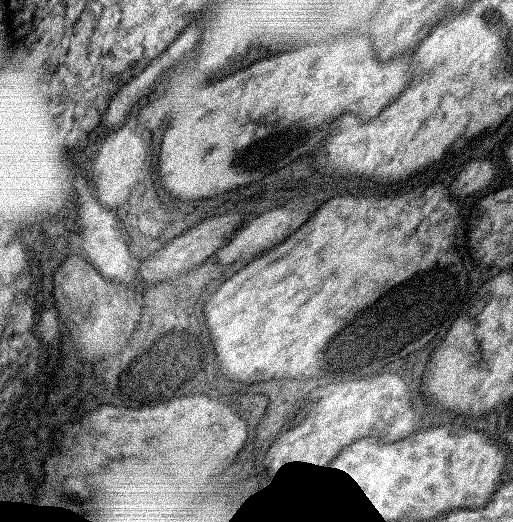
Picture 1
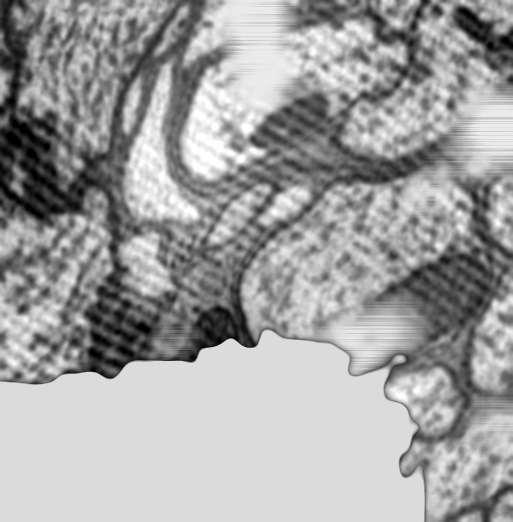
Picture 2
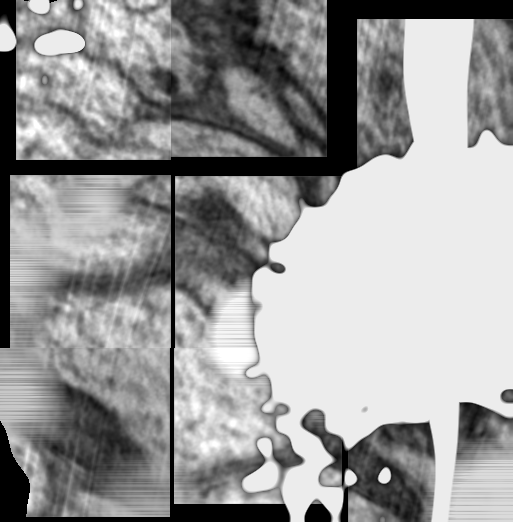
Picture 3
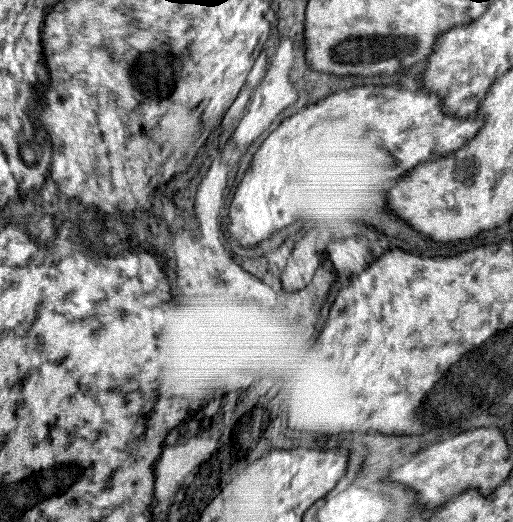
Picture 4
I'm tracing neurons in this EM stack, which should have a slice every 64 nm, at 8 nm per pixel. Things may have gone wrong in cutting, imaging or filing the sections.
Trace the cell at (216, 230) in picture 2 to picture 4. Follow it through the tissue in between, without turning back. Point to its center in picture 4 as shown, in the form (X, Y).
(308, 255)

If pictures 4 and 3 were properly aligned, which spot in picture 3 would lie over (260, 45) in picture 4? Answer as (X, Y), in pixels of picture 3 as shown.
(266, 50)

